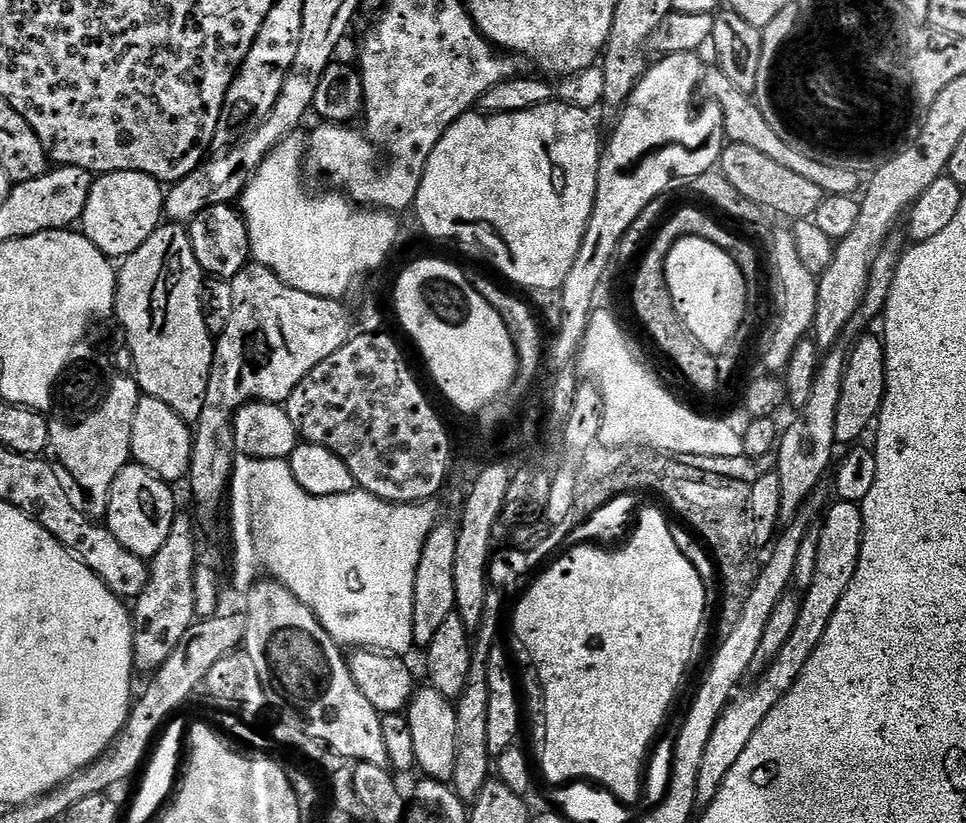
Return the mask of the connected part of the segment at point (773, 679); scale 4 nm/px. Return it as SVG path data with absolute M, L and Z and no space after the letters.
M837 499L836 505L819 521L821 537L819 539L818 558L815 571L807 581L808 593L800 600L800 613L793 633L787 639L773 664L758 676L757 684L748 693L737 695L718 718L706 750L702 753L702 766L698 769L698 786L701 790L715 790L722 786L726 774L737 771L738 765L745 759L746 745L754 738L754 730L762 726L770 710L786 698L790 686L798 682L806 662L810 662L810 654L822 642L822 634L826 634L826 626L830 626L830 618L834 618L834 610L838 610L838 602L842 602L842 594L846 594L846 586L854 579L854 570L858 570L858 558L862 550L864 537L864 513L859 503Z

